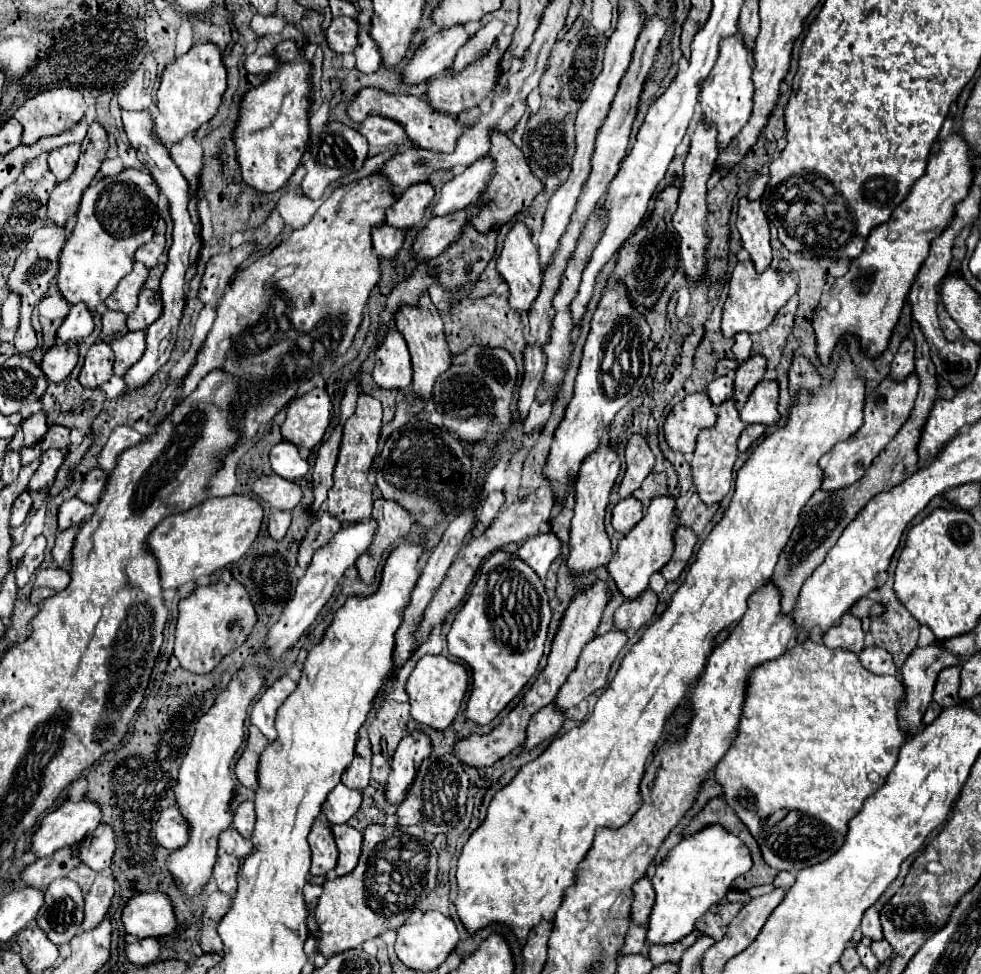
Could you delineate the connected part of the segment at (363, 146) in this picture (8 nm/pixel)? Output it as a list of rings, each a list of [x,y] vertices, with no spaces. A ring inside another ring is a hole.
[[[328,121],[320,135],[310,137],[308,149],[302,157],[302,165],[306,169],[306,175],[302,181],[302,193],[310,199],[320,199],[332,181],[358,171],[366,155],[368,155],[368,141],[364,135],[360,135],[356,129],[340,121]]]

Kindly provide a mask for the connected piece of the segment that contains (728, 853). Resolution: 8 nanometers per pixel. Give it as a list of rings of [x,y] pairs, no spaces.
[[[706,827],[688,839],[682,839],[656,867],[652,887],[656,891],[656,903],[648,917],[648,945],[676,943],[694,931],[696,919],[700,919],[708,907],[726,899],[730,885],[736,877],[744,875],[752,867],[748,847],[722,827]]]

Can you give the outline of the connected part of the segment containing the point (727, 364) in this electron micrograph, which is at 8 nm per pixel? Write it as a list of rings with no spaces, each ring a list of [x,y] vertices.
[[[722,359],[722,361],[718,361],[718,365],[716,365],[716,377],[732,375],[736,367],[738,367],[738,361],[734,361],[734,359]]]

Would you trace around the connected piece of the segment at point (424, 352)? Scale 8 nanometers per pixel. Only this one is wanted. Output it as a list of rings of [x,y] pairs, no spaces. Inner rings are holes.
[[[428,291],[424,295],[420,295],[418,305],[402,305],[396,311],[396,329],[404,335],[406,343],[408,343],[408,351],[412,357],[412,389],[422,397],[422,399],[430,399],[432,395],[432,387],[436,377],[440,375],[440,371],[448,369],[448,361],[452,359],[452,353],[444,341],[444,333],[442,333],[442,319],[440,313],[436,309],[436,305],[430,301]]]

